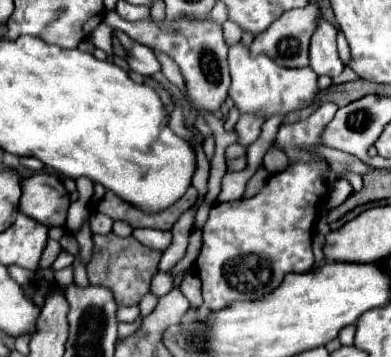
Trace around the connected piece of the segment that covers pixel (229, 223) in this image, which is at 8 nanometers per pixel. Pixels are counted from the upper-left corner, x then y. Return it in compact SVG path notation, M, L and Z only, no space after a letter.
M323 103L307 119L283 123L277 133L277 143L289 157L301 157L301 161L295 161L289 169L271 175L255 197L219 203L211 209L203 227L203 247L195 261L207 309L219 311L237 299L261 299L283 281L283 275L303 273L313 267L311 233L319 201L327 193L327 185L321 179L321 171L327 163L299 147L321 145L321 131L337 109L335 103Z

